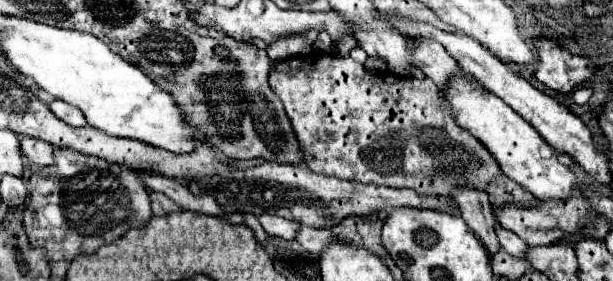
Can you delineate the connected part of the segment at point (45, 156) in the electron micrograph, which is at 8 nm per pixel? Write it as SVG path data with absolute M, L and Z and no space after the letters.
M23 136L21 150L23 150L23 154L33 164L39 164L39 166L51 166L51 164L55 164L55 160L53 160L53 146L47 144L47 142L43 142L43 140Z

